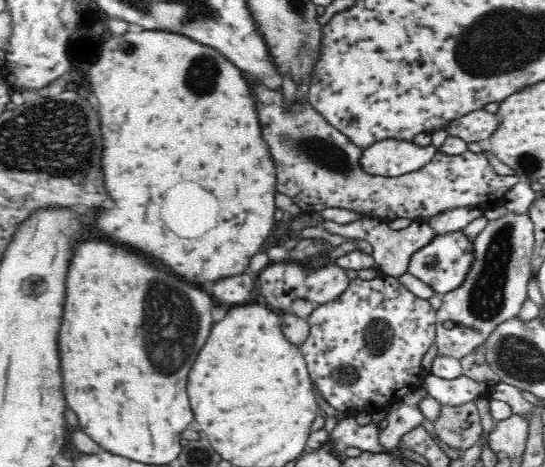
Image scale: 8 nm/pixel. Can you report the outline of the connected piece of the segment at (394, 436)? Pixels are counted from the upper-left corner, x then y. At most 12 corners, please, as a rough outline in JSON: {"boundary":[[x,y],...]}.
{"boundary":[[418,386],[390,407],[381,429],[383,449],[422,424],[418,409],[428,392]]}

